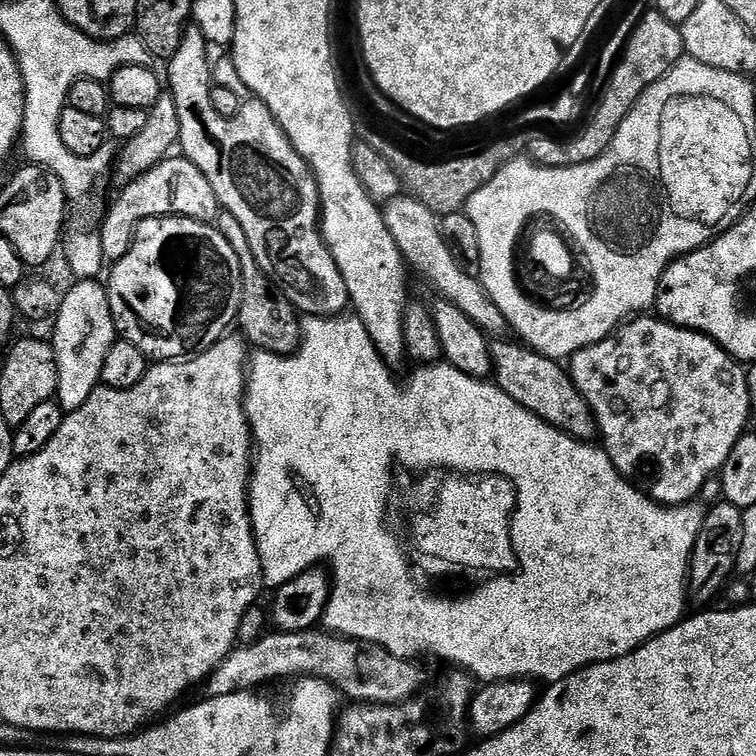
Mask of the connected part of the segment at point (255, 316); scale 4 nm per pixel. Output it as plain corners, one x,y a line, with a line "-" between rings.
220,211
214,221
214,226
230,242
230,250
238,258
240,271
240,305
236,311
235,323
240,324
239,335
253,349
273,352
279,356
290,356
300,347
301,313
288,301
287,296
273,284
270,277
258,266
254,258
254,250
250,250
250,238
246,238
246,230
242,230
238,218
234,214

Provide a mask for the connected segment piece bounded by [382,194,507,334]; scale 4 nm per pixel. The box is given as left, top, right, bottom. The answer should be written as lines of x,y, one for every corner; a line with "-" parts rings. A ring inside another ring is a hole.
401,194
393,200
387,201
383,205
382,211
386,230
390,230
394,242
398,242
398,250
403,254
407,267
411,271
413,268
422,279
430,280
443,299
448,300
454,306
458,306
486,334
507,329
504,315
489,299
483,284
473,273
462,270
454,262
450,248
446,246
446,242
442,242
437,213
432,212
422,201
411,194

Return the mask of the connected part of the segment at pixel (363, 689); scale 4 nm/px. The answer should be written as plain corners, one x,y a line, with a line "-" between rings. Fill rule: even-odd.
275,630
269,631
269,636
264,636
261,638
257,644
248,644
245,648
240,648
241,646
233,647
230,654
226,654
226,658
222,658
222,662
218,662
215,669
206,679
206,683
203,685
205,697
211,698
214,696
225,696
226,694
234,694
235,692
246,692
249,690
259,689
259,684
268,684
271,680
284,680
287,676
292,676
291,678
303,678
306,676
319,676
322,680
328,680
331,684
339,688
341,693
345,697
349,696
349,701
352,702
367,702
370,704
403,704
404,701
413,699
421,691
420,688
424,684
424,676
420,673
420,668
411,659
402,656
391,656
387,650
384,648
377,648
375,646
365,646
359,640
349,640
340,634
333,634
331,631
323,630
313,630
310,632
278,632

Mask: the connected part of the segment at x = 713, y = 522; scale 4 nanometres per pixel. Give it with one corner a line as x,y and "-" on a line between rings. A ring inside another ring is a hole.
721,499
707,509
704,525
694,542
692,560
688,564
688,590
686,600
689,605
708,606
712,599
724,588
724,583
736,572
736,555
742,544
743,511
728,500

